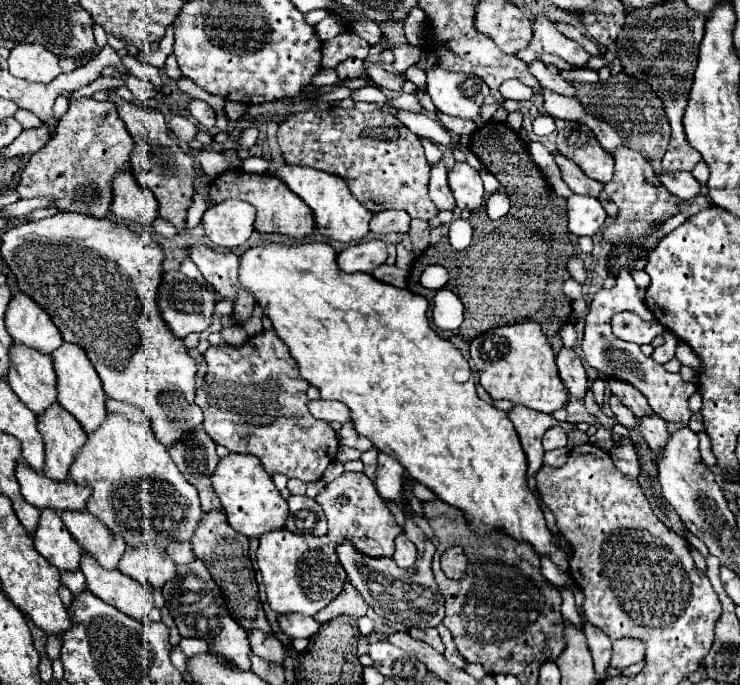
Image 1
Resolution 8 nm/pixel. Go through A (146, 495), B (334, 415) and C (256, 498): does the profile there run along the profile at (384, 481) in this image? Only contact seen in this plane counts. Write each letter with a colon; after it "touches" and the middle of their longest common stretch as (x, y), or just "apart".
A: apart
B: apart
C: apart

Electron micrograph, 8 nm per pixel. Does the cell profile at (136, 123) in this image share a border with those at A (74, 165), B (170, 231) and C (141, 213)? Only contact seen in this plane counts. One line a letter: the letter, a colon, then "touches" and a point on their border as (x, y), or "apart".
A: touches (127, 129)
B: touches (170, 222)
C: touches (146, 189)

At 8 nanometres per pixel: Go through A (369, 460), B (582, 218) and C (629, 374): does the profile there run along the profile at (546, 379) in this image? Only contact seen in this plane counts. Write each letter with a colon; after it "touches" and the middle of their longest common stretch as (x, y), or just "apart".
A: apart
B: apart
C: apart

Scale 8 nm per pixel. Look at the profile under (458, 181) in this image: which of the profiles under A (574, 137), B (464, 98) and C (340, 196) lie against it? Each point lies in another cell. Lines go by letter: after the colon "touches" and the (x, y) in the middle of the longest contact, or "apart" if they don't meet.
A: apart
B: apart
C: apart

